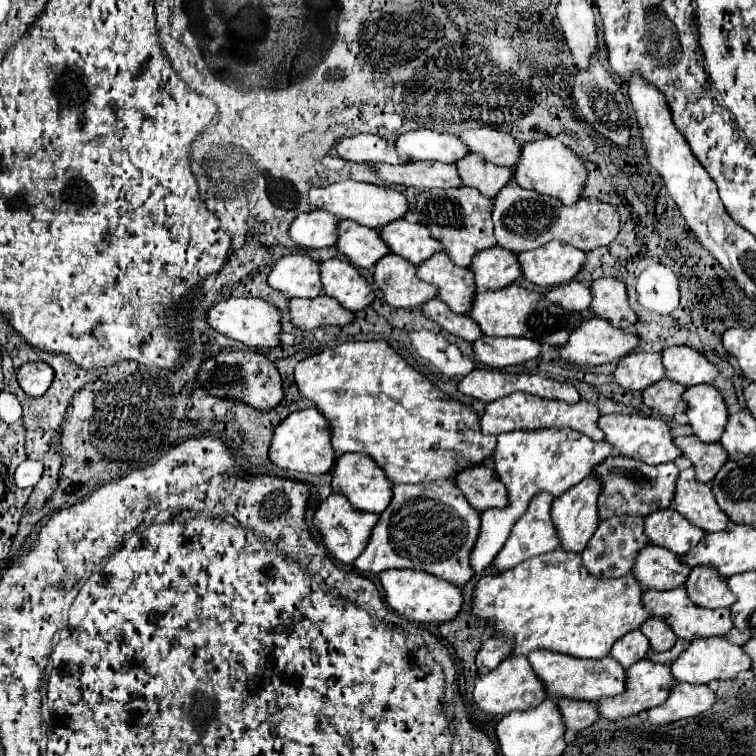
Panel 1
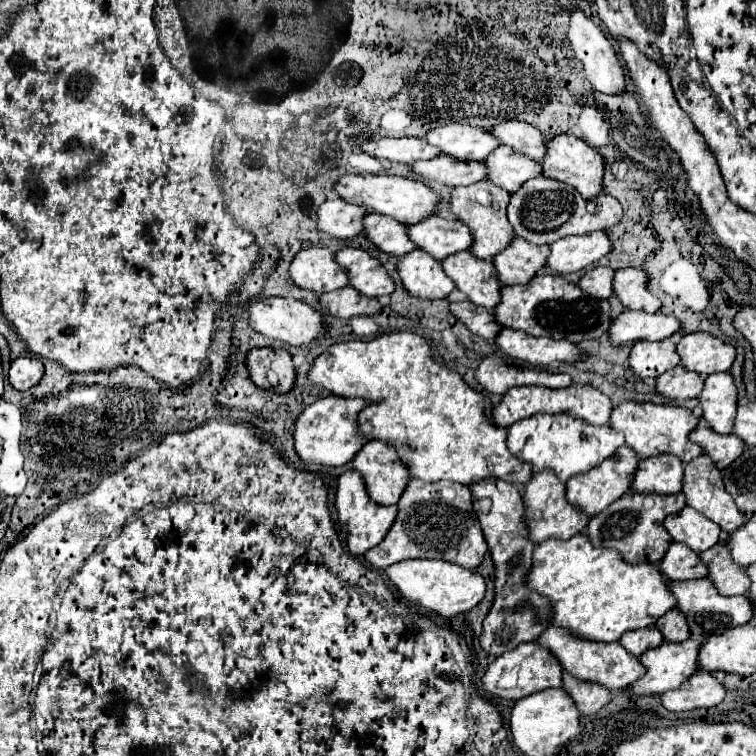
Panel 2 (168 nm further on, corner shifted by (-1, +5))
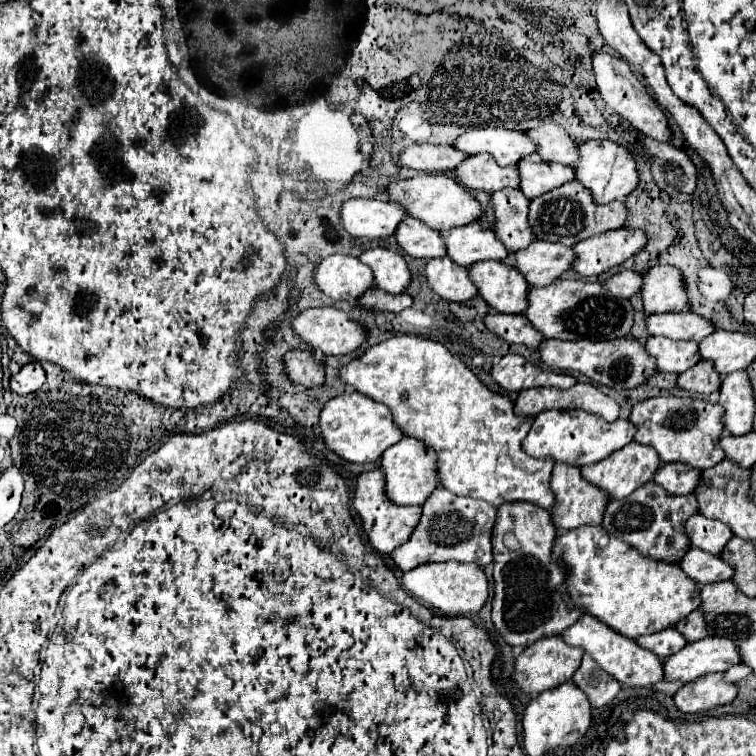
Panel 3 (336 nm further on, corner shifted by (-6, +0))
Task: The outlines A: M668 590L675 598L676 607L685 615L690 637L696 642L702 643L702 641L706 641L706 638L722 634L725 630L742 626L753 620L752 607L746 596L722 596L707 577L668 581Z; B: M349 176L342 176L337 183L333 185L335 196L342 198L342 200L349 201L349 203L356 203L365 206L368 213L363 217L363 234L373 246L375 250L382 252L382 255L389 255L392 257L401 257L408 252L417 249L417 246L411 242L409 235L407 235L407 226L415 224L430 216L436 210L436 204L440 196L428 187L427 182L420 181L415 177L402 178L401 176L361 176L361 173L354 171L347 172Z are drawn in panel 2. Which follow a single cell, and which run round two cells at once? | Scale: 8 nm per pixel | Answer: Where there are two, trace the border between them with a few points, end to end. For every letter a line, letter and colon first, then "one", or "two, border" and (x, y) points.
A: one
B: two, border (368, 213), (375, 212), (389, 215), (406, 226)

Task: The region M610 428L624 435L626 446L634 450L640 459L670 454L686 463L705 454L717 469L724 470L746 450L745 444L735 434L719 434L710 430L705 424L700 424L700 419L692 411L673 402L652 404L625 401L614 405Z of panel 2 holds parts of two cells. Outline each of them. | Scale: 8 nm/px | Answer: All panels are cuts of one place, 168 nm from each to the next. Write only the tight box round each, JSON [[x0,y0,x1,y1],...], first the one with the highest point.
[[610,401,704,462],[690,423,746,470]]

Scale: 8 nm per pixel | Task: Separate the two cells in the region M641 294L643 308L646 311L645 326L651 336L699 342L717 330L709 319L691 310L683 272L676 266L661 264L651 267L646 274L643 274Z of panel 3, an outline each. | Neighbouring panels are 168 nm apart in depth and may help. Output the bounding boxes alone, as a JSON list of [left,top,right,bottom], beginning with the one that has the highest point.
[[641,265,691,315],[645,310,717,342]]

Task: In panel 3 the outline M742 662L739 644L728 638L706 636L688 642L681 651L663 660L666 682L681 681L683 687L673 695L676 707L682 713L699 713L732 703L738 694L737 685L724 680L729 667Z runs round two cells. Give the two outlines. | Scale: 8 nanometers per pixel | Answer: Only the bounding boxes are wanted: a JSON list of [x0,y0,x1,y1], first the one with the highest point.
[[663,636,742,683],[673,672,738,713]]

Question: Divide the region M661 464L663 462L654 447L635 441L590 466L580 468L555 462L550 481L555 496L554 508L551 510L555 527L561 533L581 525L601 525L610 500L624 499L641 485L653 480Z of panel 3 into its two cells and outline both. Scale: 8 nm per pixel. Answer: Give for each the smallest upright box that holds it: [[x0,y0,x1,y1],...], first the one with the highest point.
[[581,441,663,500],[550,462,610,532]]

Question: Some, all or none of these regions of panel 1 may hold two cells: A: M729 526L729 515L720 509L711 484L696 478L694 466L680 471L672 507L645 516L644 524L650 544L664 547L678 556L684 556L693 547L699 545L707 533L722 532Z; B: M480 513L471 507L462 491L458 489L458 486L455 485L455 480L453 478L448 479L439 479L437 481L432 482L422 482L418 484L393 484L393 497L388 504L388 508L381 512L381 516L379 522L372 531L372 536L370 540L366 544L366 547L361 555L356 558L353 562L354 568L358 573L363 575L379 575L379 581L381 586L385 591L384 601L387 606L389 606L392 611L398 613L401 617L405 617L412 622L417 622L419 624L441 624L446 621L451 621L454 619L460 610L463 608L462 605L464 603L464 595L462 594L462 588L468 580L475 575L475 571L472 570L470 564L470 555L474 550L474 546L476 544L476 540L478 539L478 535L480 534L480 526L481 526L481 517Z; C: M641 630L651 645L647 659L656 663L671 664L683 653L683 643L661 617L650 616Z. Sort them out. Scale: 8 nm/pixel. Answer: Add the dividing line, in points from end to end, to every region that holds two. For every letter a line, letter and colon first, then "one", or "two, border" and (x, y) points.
A: two, border (672, 508), (680, 512), (706, 533)
B: two, border (378, 574), (387, 568), (414, 568), (436, 574), (440, 578), (462, 587)
C: two, border (679, 640), (674, 646), (665, 651), (651, 650)

